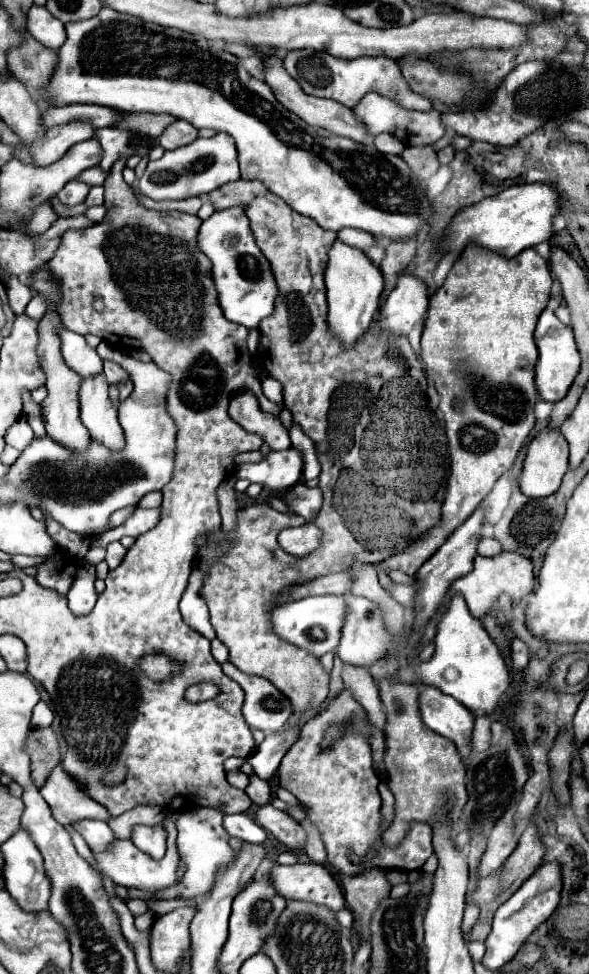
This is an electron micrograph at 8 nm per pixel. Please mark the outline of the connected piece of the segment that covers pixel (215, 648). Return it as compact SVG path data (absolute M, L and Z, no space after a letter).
M218 638L211 641L211 653L220 664L226 662L229 657L228 648Z

